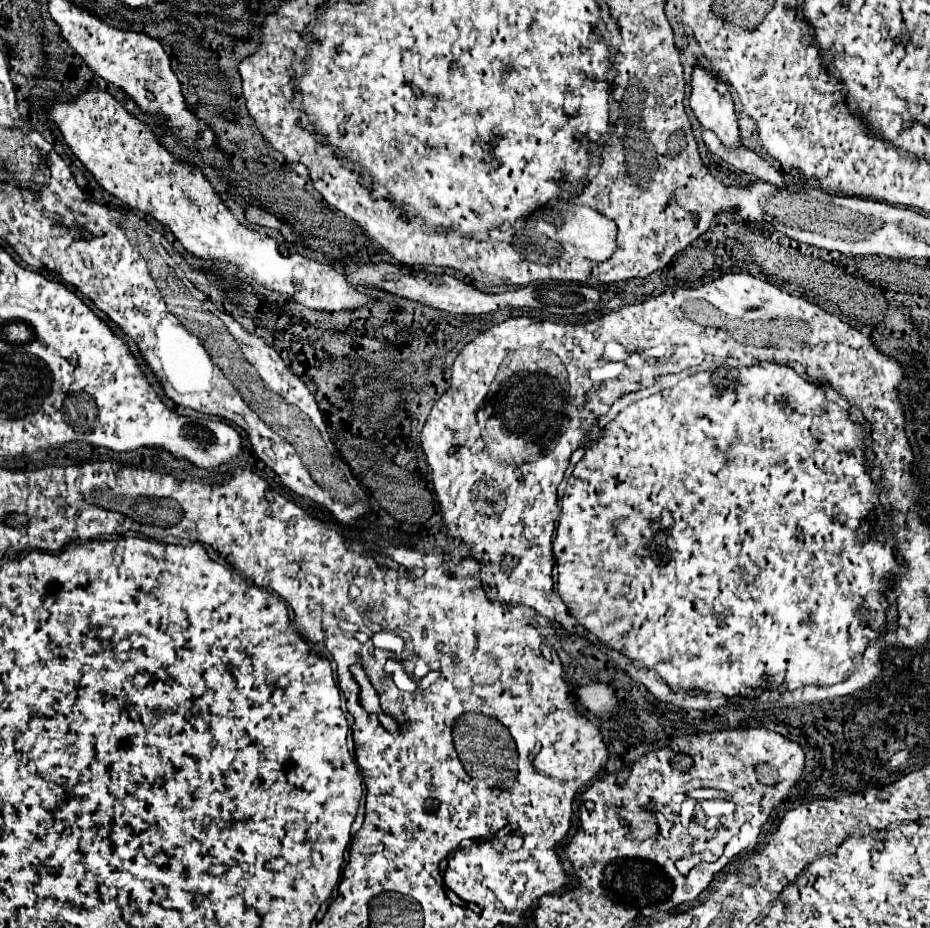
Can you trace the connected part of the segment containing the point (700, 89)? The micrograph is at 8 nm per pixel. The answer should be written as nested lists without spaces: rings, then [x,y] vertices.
[[[696,64],[690,86],[690,108],[700,120],[700,124],[706,130],[712,130],[722,142],[726,142],[726,146],[738,146],[738,118],[724,80],[706,72],[702,64]]]

